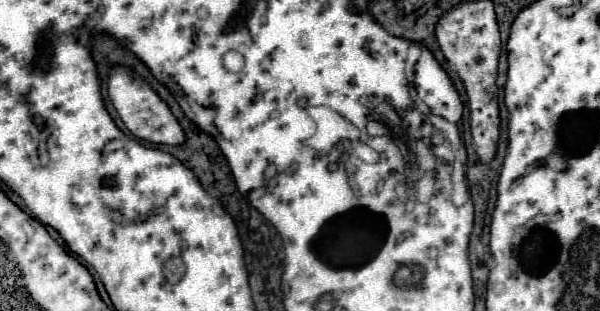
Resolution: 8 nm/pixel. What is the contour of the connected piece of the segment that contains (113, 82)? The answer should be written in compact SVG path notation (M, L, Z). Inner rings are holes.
M118 67L112 71L110 81L108 81L108 93L110 99L120 115L120 119L124 121L126 129L144 141L150 143L158 143L158 145L180 145L184 141L184 131L178 125L178 121L174 119L174 115L170 113L168 105L152 91L152 87L148 83L144 83L140 77L136 77L130 69Z

